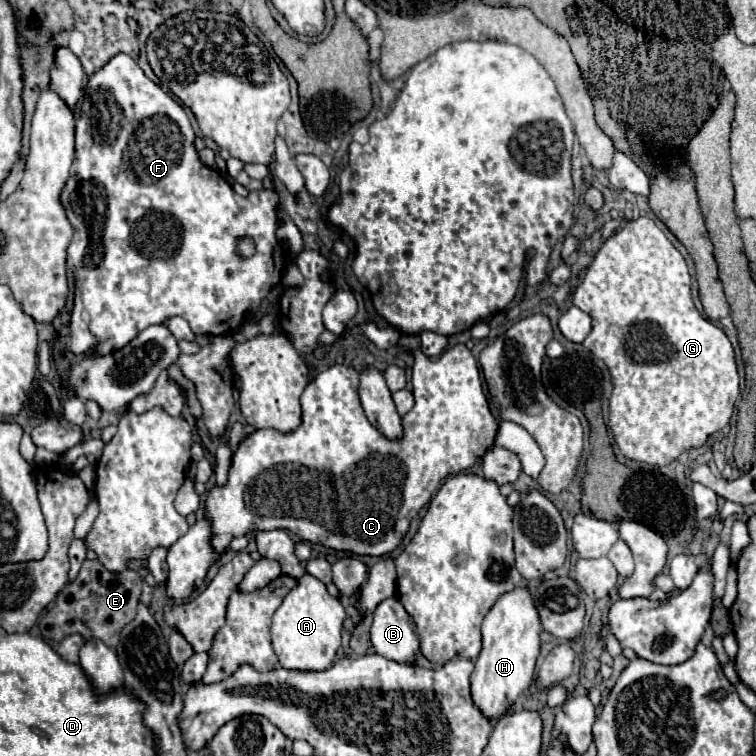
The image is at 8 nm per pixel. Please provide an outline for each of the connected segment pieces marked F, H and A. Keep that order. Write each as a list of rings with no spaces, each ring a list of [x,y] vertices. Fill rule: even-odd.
[[[118,53],[114,55],[102,69],[98,69],[90,79],[84,89],[84,99],[80,103],[80,115],[75,124],[75,157],[70,171],[70,179],[66,181],[62,193],[60,193],[60,203],[66,209],[68,221],[74,227],[74,237],[68,247],[68,269],[74,273],[74,285],[76,285],[76,297],[74,297],[74,311],[72,311],[72,321],[70,321],[70,349],[74,355],[84,353],[90,347],[96,347],[96,353],[108,353],[124,347],[130,343],[142,329],[154,323],[162,323],[174,315],[180,315],[188,321],[192,327],[194,335],[234,335],[242,325],[244,317],[258,309],[262,299],[272,291],[274,285],[280,283],[282,279],[282,269],[284,269],[284,259],[276,255],[276,223],[278,223],[278,193],[274,189],[258,189],[250,191],[248,197],[236,195],[236,191],[230,187],[226,179],[220,177],[220,173],[212,167],[202,165],[198,151],[194,147],[194,129],[184,113],[182,105],[176,103],[168,93],[164,93],[154,81],[150,81],[144,71],[138,67],[138,63],[126,55]],[[250,237],[254,241],[254,255],[252,257],[242,257],[238,255],[236,247],[238,241]]]
[[[526,587],[502,595],[482,621],[482,651],[470,675],[472,701],[482,715],[496,725],[506,711],[524,695],[534,677],[536,657],[540,653],[540,619]]]
[[[304,573],[296,587],[284,597],[282,605],[276,609],[270,625],[272,645],[280,659],[280,665],[286,669],[300,669],[300,671],[324,671],[334,663],[336,651],[340,647],[340,633],[344,623],[344,607],[338,599],[330,597],[326,585]]]

